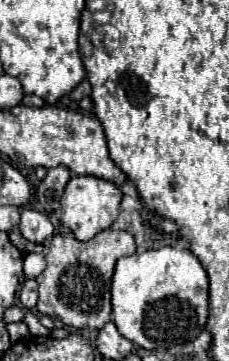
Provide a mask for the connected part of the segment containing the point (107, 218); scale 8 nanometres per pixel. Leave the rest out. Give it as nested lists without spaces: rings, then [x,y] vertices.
[[[74,175],[70,177],[70,183],[66,183],[64,195],[62,195],[62,223],[66,227],[70,227],[72,235],[80,241],[88,241],[92,239],[96,233],[108,229],[118,213],[120,213],[120,199],[122,199],[122,191],[118,189],[116,183],[100,179],[100,177],[92,177],[92,175]]]

